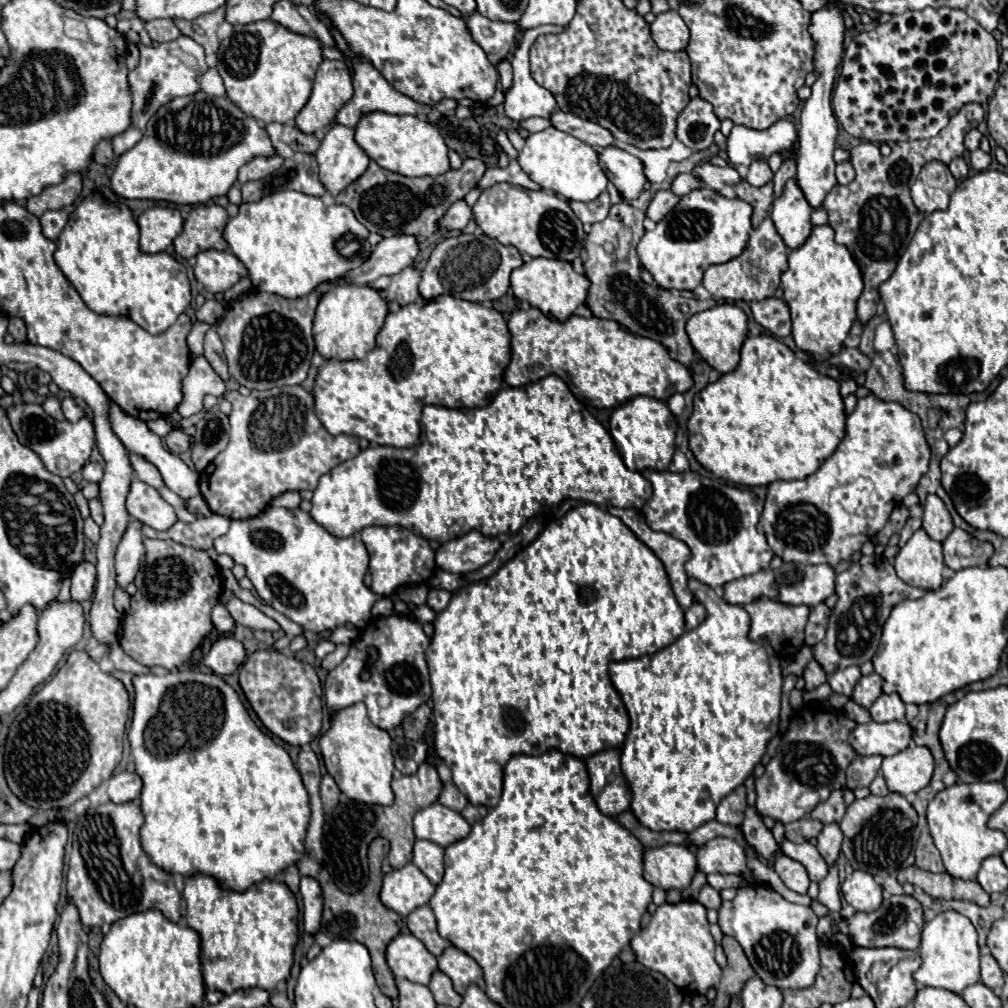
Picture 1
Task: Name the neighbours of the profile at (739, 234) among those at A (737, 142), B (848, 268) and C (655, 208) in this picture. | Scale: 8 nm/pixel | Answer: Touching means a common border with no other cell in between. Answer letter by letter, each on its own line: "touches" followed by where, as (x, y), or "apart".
A: apart
B: apart
C: touches (667, 213)

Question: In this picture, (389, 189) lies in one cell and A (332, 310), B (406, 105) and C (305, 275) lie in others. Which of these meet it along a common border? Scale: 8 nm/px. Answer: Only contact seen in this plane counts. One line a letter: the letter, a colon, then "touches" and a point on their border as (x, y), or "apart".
A: apart
B: apart
C: touches (353, 214)

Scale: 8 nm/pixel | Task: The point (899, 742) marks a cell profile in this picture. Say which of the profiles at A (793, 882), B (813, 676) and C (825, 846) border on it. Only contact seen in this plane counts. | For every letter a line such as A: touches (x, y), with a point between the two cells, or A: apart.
A: apart
B: apart
C: apart

